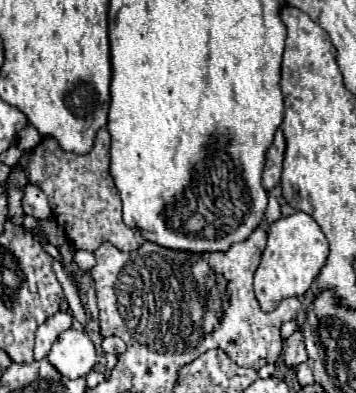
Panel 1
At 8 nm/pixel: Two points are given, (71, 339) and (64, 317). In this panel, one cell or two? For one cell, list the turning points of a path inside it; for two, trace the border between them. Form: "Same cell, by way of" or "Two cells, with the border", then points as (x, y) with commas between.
Two cells, with the border (47, 358), (56, 338), (62, 332), (72, 327)

